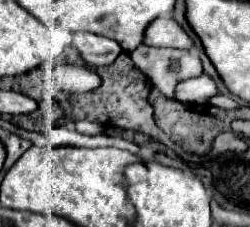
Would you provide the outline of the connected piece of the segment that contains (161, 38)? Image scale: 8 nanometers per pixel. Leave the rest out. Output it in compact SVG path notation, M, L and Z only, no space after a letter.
M159 16L147 26L143 44L169 46L169 48L191 48L189 36L181 30L181 26L173 18L167 18L167 16Z

